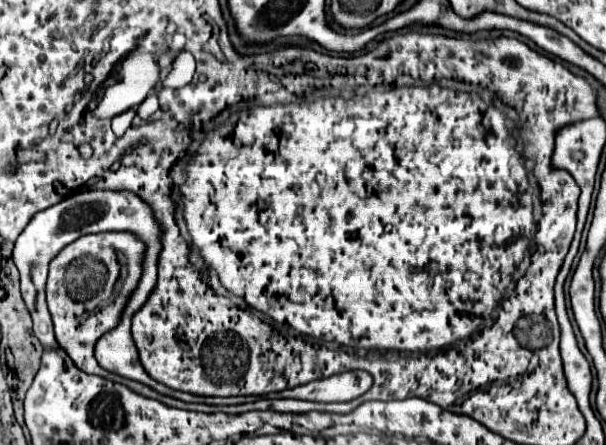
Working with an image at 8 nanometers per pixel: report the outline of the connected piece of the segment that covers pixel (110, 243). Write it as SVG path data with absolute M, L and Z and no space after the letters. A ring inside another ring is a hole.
M96 233L80 237L74 243L66 245L50 261L46 283L48 309L52 321L58 321L56 327L70 327L64 329L68 333L62 333L60 337L56 333L56 339L60 339L62 349L70 355L78 369L106 377L110 381L124 381L122 377L112 375L98 365L98 361L94 359L94 343L110 329L106 321L114 321L114 325L118 323L122 307L136 287L142 253L142 241L138 241L130 233Z

